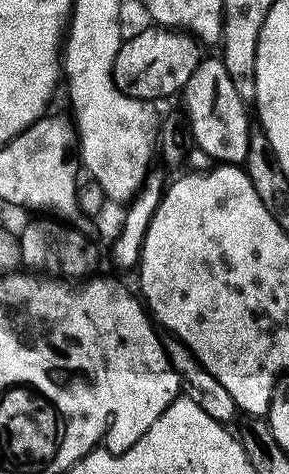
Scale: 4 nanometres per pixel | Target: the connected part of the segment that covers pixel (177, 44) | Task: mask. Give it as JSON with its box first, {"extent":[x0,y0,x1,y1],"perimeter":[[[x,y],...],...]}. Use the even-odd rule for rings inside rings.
{"extent":[113,26,203,101],"perimeter":[[[148,26],[122,41],[113,67],[113,83],[121,92],[137,100],[154,101],[180,93],[198,68],[203,54],[196,39],[188,33],[160,26]]]}

